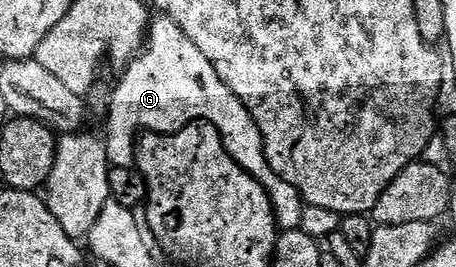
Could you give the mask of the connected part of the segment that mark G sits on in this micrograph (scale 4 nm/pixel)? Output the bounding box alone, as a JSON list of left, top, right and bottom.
[107,16,305,230]

